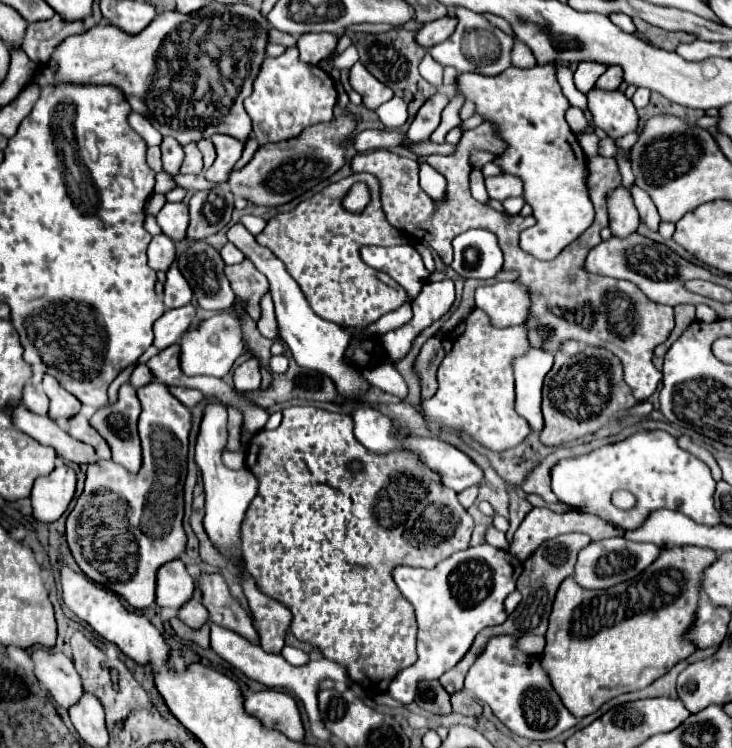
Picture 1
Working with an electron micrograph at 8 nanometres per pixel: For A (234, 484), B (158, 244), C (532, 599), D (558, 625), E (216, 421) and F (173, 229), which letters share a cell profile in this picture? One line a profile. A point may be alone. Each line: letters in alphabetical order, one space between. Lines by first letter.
A E
B
C
D
F

